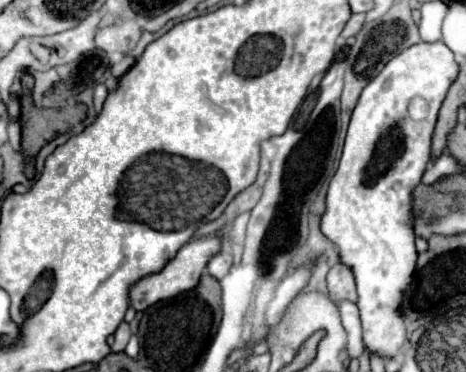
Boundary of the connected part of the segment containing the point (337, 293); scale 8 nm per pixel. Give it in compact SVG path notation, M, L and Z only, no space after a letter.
M334 265L328 273L328 295L336 303L340 299L350 299L356 301L356 285L354 285L354 275L348 273L346 265Z

